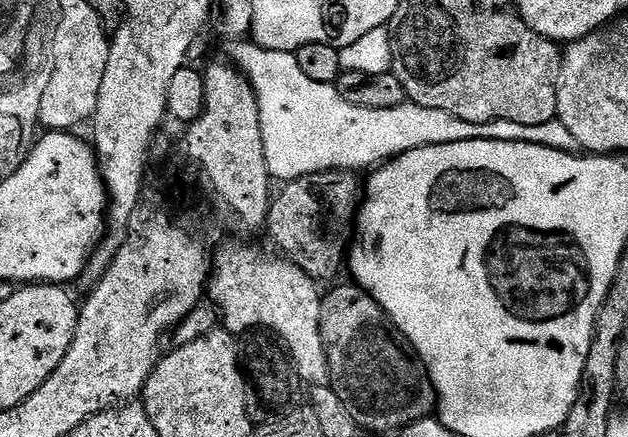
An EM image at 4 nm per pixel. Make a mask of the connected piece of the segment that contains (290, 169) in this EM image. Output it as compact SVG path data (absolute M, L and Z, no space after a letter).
M251 39L227 42L226 48L228 48L227 60L252 83L252 90L258 99L258 115L262 123L262 147L266 151L268 172L280 183L331 169L361 171L360 169L369 168L368 170L371 170L391 158L402 156L406 151L463 141L528 141L531 145L545 145L567 153L581 152L578 139L574 139L574 135L566 131L566 127L559 119L550 123L538 123L534 127L526 127L526 123L510 123L509 121L471 125L466 123L466 119L458 119L458 115L450 115L450 111L434 111L434 107L422 107L411 103L389 109L354 107L354 103L346 103L346 99L338 95L335 85L314 83L314 79L305 75L302 67L298 67L295 53L270 51Z

